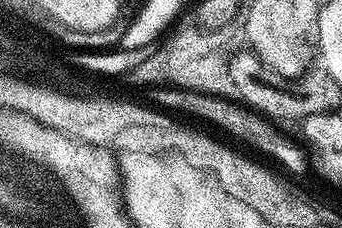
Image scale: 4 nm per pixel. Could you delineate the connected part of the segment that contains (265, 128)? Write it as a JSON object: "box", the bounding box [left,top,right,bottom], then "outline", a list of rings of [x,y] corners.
{"box":[150,86,309,175],"outline":[[[154,86],[150,93],[154,106],[169,113],[177,114],[181,112],[185,115],[207,121],[227,134],[247,143],[255,150],[269,155],[293,175],[305,174],[307,167],[309,171],[308,152],[300,144],[298,146],[291,138],[279,131],[276,128],[278,126],[267,119],[266,116],[260,115],[259,112],[245,105],[239,104],[230,98],[203,94],[195,90],[185,90],[181,87]]]}

